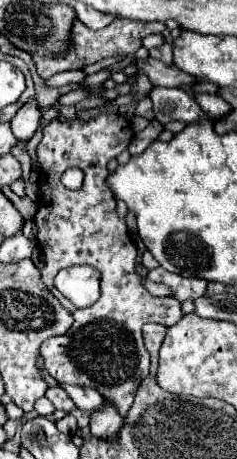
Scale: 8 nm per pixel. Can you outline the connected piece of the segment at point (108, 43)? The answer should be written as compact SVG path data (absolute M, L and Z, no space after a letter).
M79 19L73 23L73 31L71 31L71 41L73 41L73 47L69 51L69 55L65 57L59 57L59 59L47 59L47 57L39 57L39 55L33 55L33 61L37 65L37 73L43 77L43 79L49 79L53 77L55 73L61 73L61 71L69 71L69 69L83 69L85 65L91 65L91 63L97 63L105 57L111 57L111 55L123 55L123 57L129 57L133 55L139 47L141 47L141 39L145 35L151 35L151 33L161 33L165 29L163 23L139 23L139 21L133 21L133 19L115 19L111 25L99 29L99 31L91 31L87 29Z

